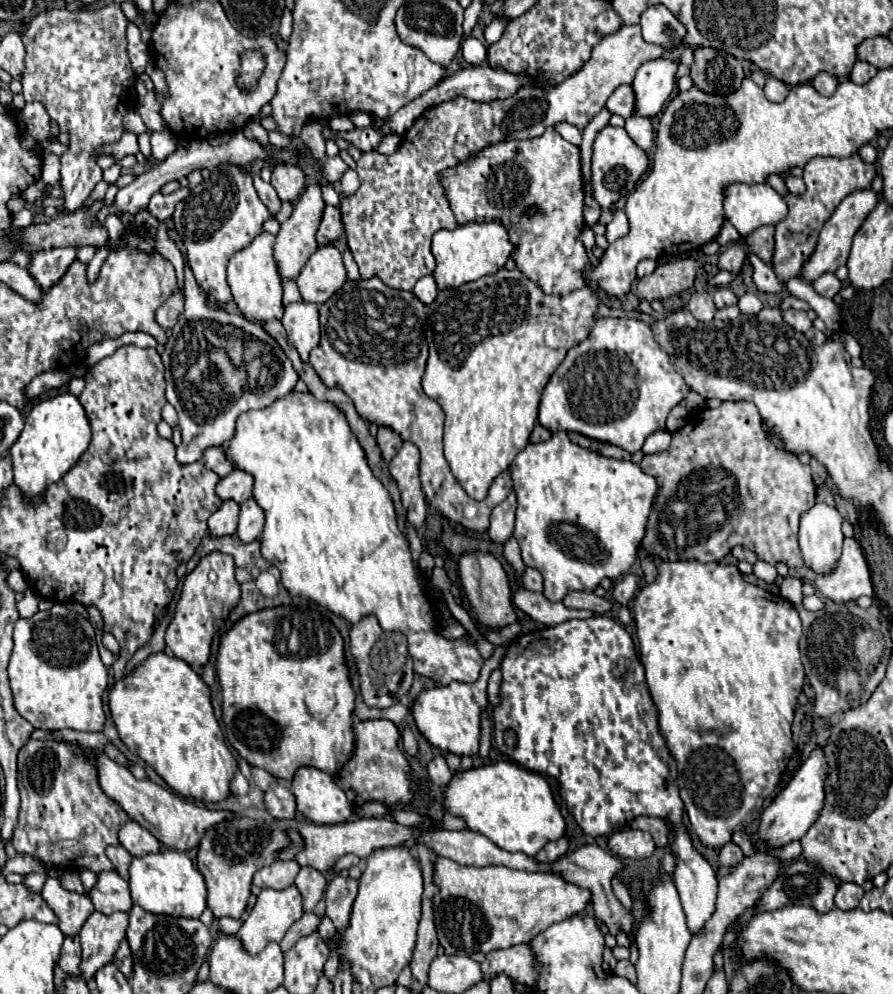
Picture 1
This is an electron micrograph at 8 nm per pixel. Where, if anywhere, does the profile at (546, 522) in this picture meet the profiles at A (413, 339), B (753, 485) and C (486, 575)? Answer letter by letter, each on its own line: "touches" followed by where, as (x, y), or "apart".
A: touches (510, 479)
B: touches (652, 502)
C: apart

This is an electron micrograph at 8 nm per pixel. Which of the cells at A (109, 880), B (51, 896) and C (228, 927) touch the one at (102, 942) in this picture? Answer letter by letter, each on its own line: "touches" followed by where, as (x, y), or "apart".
A: touches (111, 912)
B: touches (84, 922)
C: apart

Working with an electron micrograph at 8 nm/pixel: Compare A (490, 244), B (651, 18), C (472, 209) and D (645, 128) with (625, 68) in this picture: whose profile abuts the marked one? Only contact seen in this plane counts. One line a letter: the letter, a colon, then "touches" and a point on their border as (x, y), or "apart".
A: touches (431, 244)
B: touches (650, 42)
C: touches (467, 157)
D: apart

